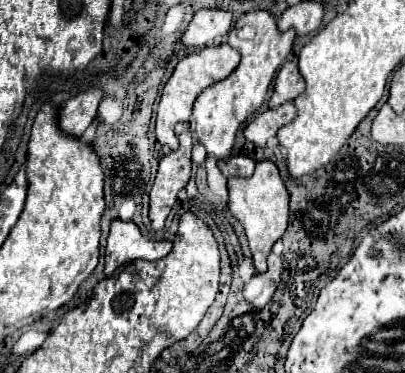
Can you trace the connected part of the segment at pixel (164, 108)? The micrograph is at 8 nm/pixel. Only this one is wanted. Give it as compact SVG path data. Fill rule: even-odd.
M221 44L221 46L205 46L203 50L185 56L177 66L173 76L169 78L169 82L165 84L163 92L161 92L161 102L157 108L157 140L161 146L167 146L169 150L177 150L179 140L175 138L175 124L177 122L189 122L191 118L191 110L193 110L193 102L197 100L197 96L207 88L213 86L213 82L221 82L221 78L227 78L235 68L239 66L239 52L233 50L229 44Z

